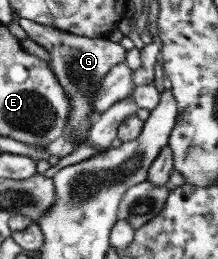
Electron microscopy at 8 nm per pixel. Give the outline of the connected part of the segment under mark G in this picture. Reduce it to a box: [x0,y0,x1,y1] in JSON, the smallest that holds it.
[18,18,127,144]

